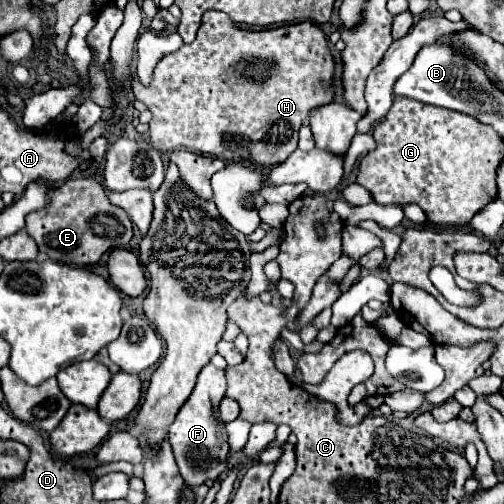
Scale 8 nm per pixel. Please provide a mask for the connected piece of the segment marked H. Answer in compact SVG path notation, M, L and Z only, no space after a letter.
M210 10L202 18L196 40L182 44L176 52L166 54L154 68L152 80L144 86L138 76L132 76L134 98L144 102L152 112L150 142L160 152L172 152L186 148L190 152L210 154L228 162L250 160L256 166L282 164L298 146L298 130L308 120L310 112L326 102L334 100L332 88L334 56L328 48L328 40L316 22L304 20L274 30L248 32L240 30L224 16L224 12Z

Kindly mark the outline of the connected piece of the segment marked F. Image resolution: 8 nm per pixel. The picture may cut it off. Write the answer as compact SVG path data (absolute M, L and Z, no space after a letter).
M204 366L198 374L196 388L190 398L178 410L176 420L170 424L170 444L174 450L176 464L188 488L196 488L208 480L208 476L220 476L226 472L226 460L230 456L230 444L226 436L224 422L218 420L214 400L222 400L226 394L226 376L224 370L216 366Z

